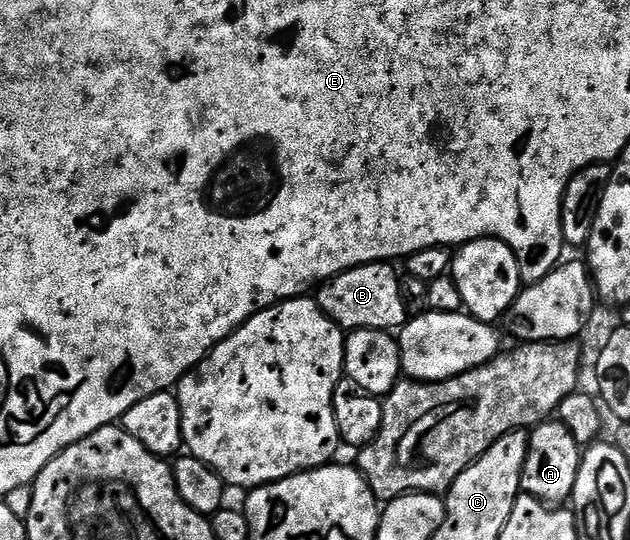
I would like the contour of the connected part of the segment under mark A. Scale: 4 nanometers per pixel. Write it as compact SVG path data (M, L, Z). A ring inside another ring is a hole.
M549 418L531 429L524 473L520 479L523 495L533 496L549 506L560 506L571 501L574 482L578 482L582 445L559 419Z

